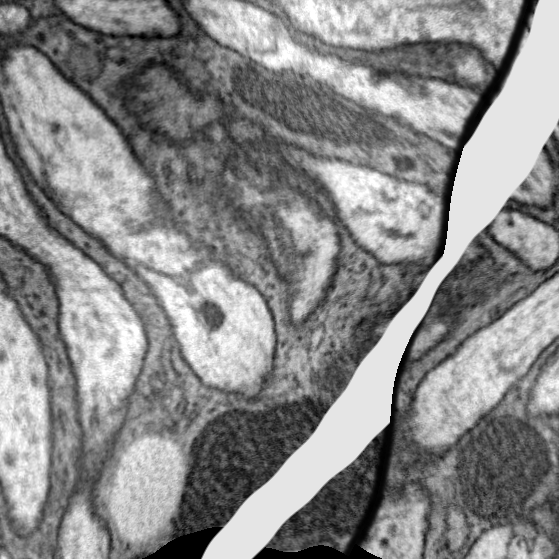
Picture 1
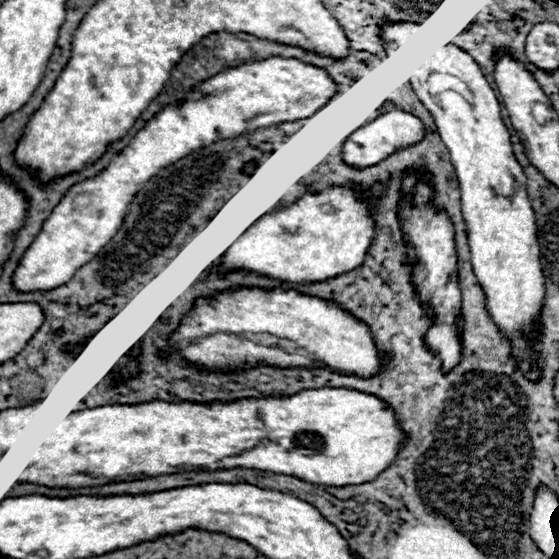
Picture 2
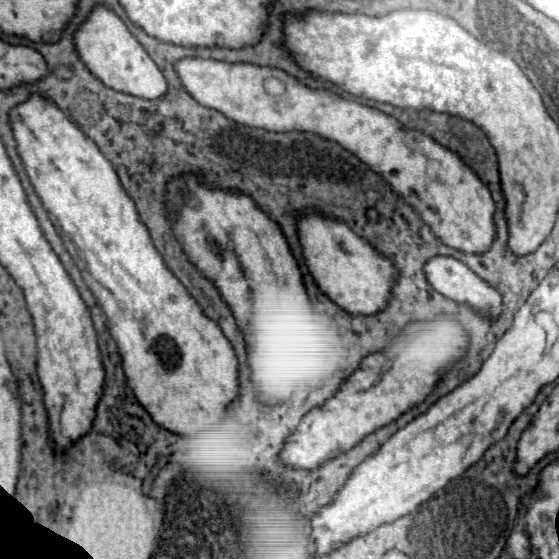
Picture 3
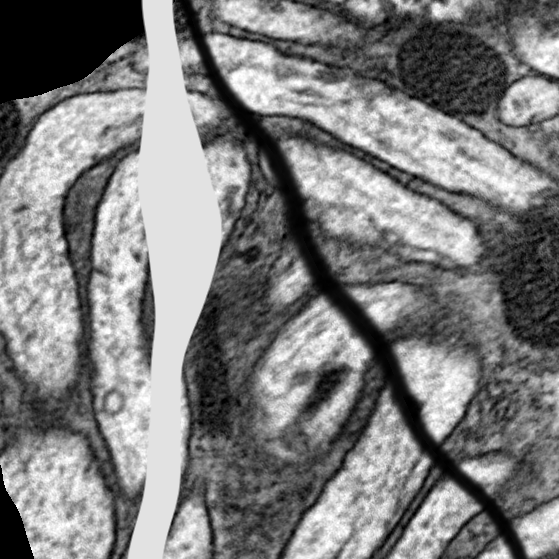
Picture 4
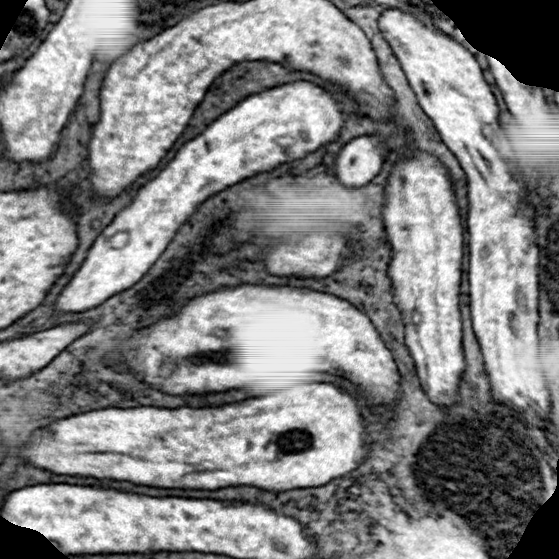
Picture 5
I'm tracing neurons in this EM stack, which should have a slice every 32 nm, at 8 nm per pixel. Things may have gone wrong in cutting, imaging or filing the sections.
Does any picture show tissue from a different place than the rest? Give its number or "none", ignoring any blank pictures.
none

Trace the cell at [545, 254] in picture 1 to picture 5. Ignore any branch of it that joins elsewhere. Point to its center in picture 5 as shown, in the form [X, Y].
[357, 163]

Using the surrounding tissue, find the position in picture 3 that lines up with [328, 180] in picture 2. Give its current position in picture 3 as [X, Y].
[405, 258]

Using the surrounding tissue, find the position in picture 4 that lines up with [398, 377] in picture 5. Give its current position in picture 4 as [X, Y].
[428, 289]

